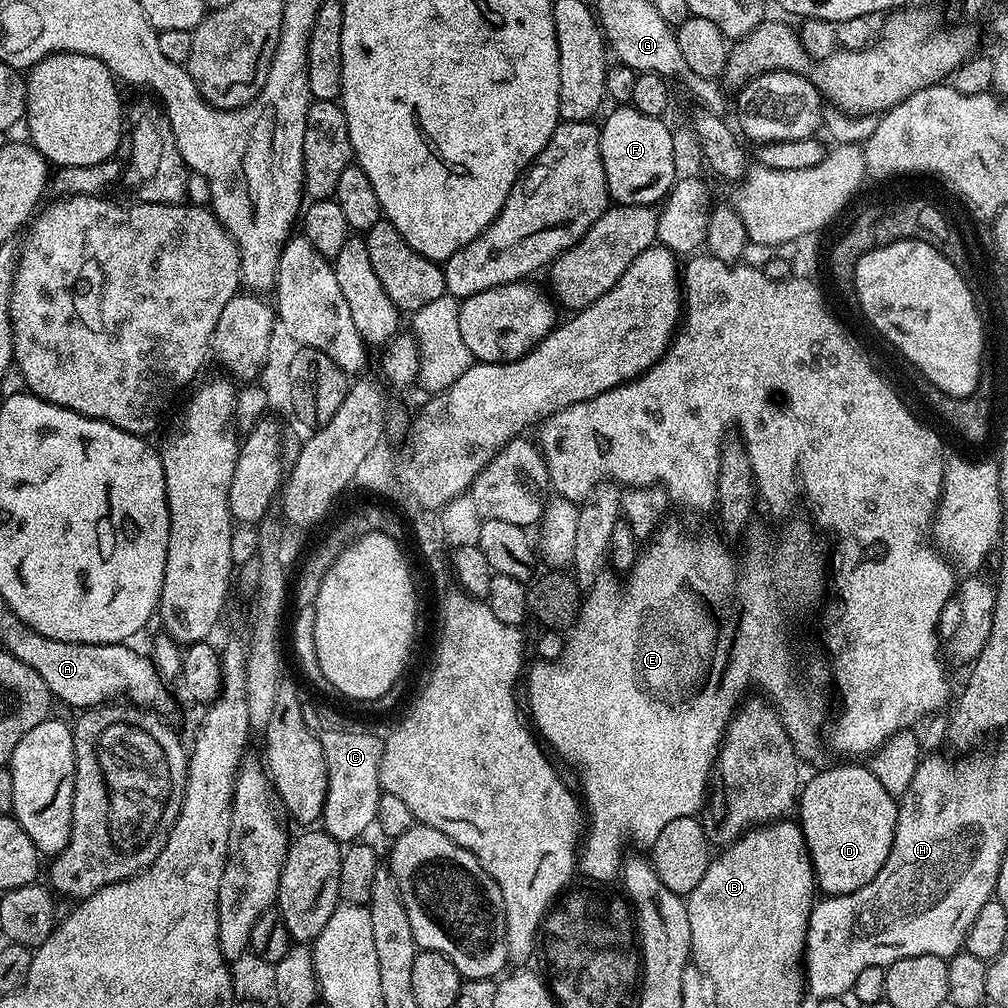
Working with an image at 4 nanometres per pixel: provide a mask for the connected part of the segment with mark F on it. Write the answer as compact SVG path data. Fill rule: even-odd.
M616 106L599 125L602 166L608 195L618 204L656 206L671 191L678 179L676 144L672 132L659 116L647 116L631 106Z

